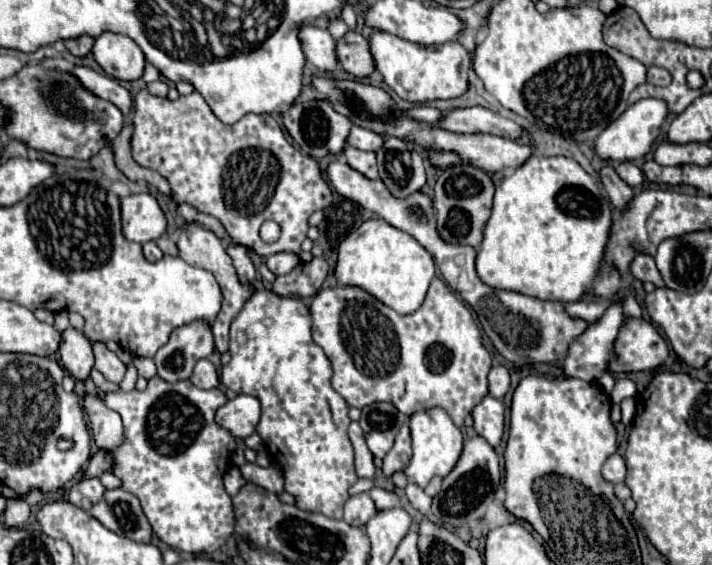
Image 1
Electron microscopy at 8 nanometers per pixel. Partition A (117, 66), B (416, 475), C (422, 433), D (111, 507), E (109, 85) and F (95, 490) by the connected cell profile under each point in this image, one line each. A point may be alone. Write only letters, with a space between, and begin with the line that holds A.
A
B C
D
E
F

